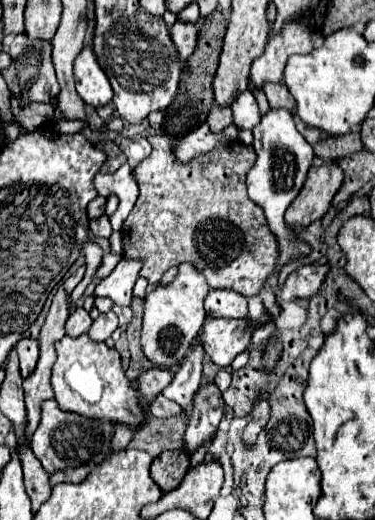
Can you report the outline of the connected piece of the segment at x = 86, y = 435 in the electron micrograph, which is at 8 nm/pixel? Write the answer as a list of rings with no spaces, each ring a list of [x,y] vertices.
[[[49,399],[43,401],[41,405],[41,425],[31,437],[31,449],[45,467],[45,473],[53,475],[69,467],[87,465],[93,459],[93,455],[95,455],[95,465],[99,465],[107,457],[111,435],[113,435],[113,425],[103,421],[91,421],[75,413],[65,413],[57,407],[57,401]]]

